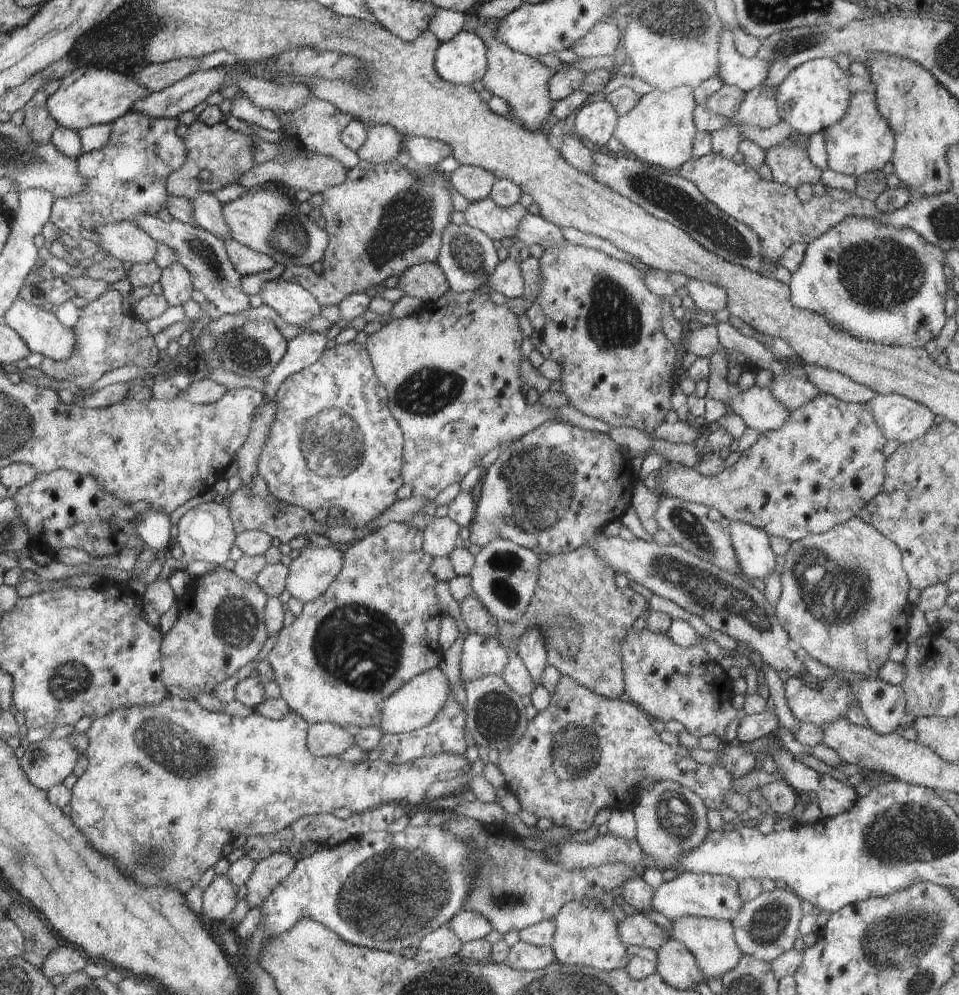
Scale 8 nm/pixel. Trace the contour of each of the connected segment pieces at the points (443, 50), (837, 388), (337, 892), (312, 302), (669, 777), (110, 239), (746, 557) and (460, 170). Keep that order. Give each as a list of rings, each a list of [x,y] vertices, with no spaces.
[[[460,31],[450,42],[439,43],[434,62],[439,78],[472,87],[486,74],[487,48],[478,35]]]
[[[798,356],[793,359],[786,358],[787,363],[783,369],[788,373],[788,368],[798,368],[804,365],[804,378],[808,379],[821,393],[826,393],[844,402],[869,404],[876,398],[877,393],[856,381],[850,380],[847,376],[836,371],[831,371],[819,366],[812,366],[804,363]]]
[[[408,825],[403,831],[390,833],[386,831],[372,831],[360,836],[351,837],[346,842],[334,847],[324,846],[310,856],[301,858],[295,864],[294,870],[268,895],[268,898],[262,903],[262,916],[260,922],[265,926],[265,940],[262,943],[267,943],[270,939],[275,939],[284,932],[290,930],[296,922],[301,918],[309,918],[313,921],[322,923],[326,928],[335,932],[344,942],[356,945],[359,947],[368,947],[381,951],[390,951],[394,954],[400,954],[404,948],[408,946],[416,946],[420,939],[433,930],[440,928],[442,925],[448,925],[451,918],[465,908],[465,903],[469,898],[469,887],[473,884],[473,875],[477,874],[476,869],[471,869],[473,862],[473,852],[471,848],[454,833],[451,833],[446,827],[437,827],[423,825],[415,827]]]
[[[272,280],[260,294],[263,304],[273,308],[288,324],[303,327],[313,318],[320,317],[321,304],[300,285]]]
[[[561,675],[556,688],[550,693],[549,706],[543,710],[538,711],[537,715],[527,722],[527,730],[523,734],[523,737],[516,744],[512,744],[510,748],[505,751],[499,752],[498,758],[498,770],[502,772],[504,776],[504,788],[511,790],[516,797],[516,800],[520,803],[521,810],[524,812],[530,812],[534,814],[536,818],[546,818],[546,820],[552,820],[558,827],[564,826],[569,829],[570,832],[577,830],[588,830],[593,825],[593,820],[596,814],[603,808],[609,808],[610,810],[619,811],[626,810],[626,806],[630,804],[629,792],[638,786],[644,778],[652,778],[657,781],[676,781],[682,786],[688,787],[693,793],[696,793],[707,808],[721,810],[728,807],[724,804],[724,793],[726,790],[733,788],[732,778],[730,774],[717,764],[707,765],[699,763],[695,758],[691,757],[689,749],[684,745],[669,745],[664,743],[659,734],[654,731],[650,725],[650,717],[639,706],[636,706],[632,701],[622,701],[621,699],[611,699],[578,684],[573,678],[566,675]]]
[[[132,221],[98,225],[95,227],[95,233],[97,234],[96,244],[102,252],[106,252],[106,256],[112,255],[123,263],[128,261],[132,262],[133,265],[155,262],[158,243]]]
[[[731,521],[726,531],[745,578],[763,580],[769,572],[778,569],[776,555],[770,548],[770,539],[765,530],[745,522]]]
[[[460,165],[448,175],[451,186],[454,187],[470,203],[478,202],[489,197],[497,176],[482,167]]]

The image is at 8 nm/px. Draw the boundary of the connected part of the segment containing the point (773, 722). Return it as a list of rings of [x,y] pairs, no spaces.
[[[766,709],[761,713],[752,713],[741,719],[737,727],[737,743],[751,743],[772,735],[779,728],[775,710]]]

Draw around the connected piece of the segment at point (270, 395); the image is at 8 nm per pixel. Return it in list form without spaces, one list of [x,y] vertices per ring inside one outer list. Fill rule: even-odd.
[[[302,331],[287,342],[286,354],[265,379],[262,394],[264,402],[275,402],[280,385],[292,374],[312,366],[326,349],[326,337],[322,333]]]

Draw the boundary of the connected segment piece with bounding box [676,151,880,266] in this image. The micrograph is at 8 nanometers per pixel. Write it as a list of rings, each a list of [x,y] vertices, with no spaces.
[[[714,151],[687,160],[676,174],[693,182],[723,213],[750,227],[760,241],[761,257],[776,266],[780,265],[779,260],[792,243],[807,244],[846,217],[876,217],[880,214],[874,201],[864,200],[856,194],[846,200],[835,200],[830,195],[814,195],[808,202],[802,202],[795,189],[763,179],[746,163],[736,164],[731,158]]]

